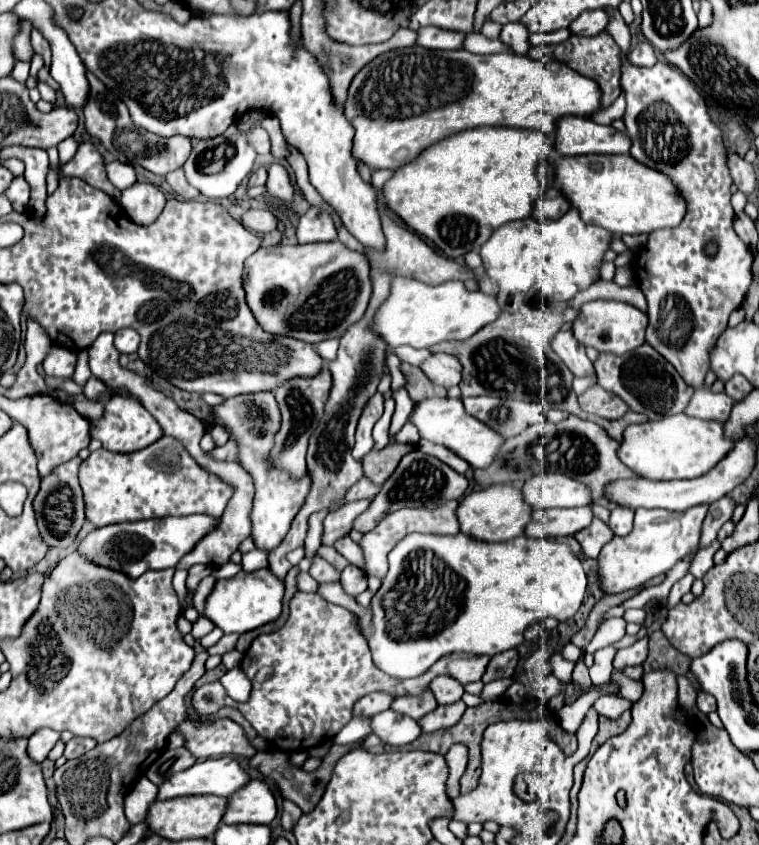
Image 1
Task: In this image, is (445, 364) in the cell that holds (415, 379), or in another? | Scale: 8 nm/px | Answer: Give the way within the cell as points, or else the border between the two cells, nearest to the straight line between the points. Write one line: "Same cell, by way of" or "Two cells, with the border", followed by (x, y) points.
Two cells, with the border (420, 366), (420, 369), (422, 369), (422, 371), (426, 374), (426, 377), (432, 383), (435, 383), (437, 386), (445, 387), (447, 390)

